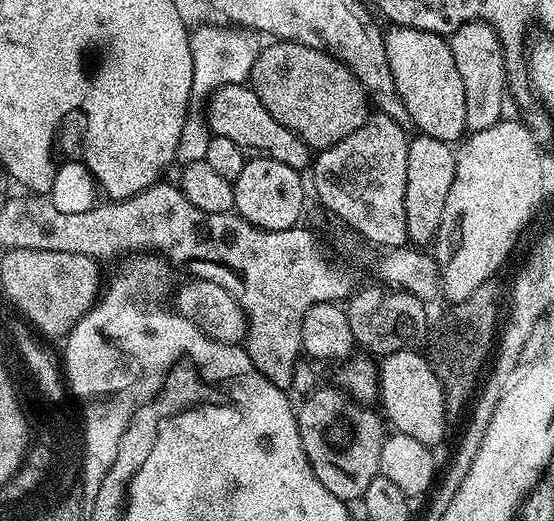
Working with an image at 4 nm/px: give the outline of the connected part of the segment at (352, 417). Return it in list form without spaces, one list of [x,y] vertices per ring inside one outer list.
[[[317,386],[300,402],[302,402],[301,408],[299,404],[296,409],[299,438],[303,442],[303,450],[307,454],[307,458],[315,470],[315,478],[319,478],[319,482],[323,482],[323,486],[327,486],[327,490],[331,490],[331,494],[335,494],[335,498],[346,502],[360,501],[365,495],[367,486],[371,486],[371,478],[378,476],[381,470],[379,450],[387,435],[386,429],[381,429],[382,417],[376,411],[373,413],[372,407],[358,404],[356,400],[352,400],[346,392],[342,392],[336,386],[330,386],[330,388]]]

